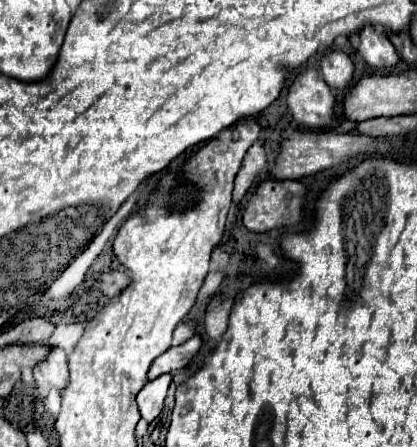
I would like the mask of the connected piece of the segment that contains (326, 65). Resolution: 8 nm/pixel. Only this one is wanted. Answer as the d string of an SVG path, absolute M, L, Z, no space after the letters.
M342 51L328 53L320 63L320 71L324 75L324 81L336 91L344 91L354 77L354 65Z

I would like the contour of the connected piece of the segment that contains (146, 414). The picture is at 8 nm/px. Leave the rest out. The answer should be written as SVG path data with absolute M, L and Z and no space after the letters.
M166 373L166 375L160 375L158 379L148 381L144 385L144 389L138 393L136 401L138 401L138 407L140 407L140 415L146 421L154 421L160 415L170 383L172 383L172 375Z

